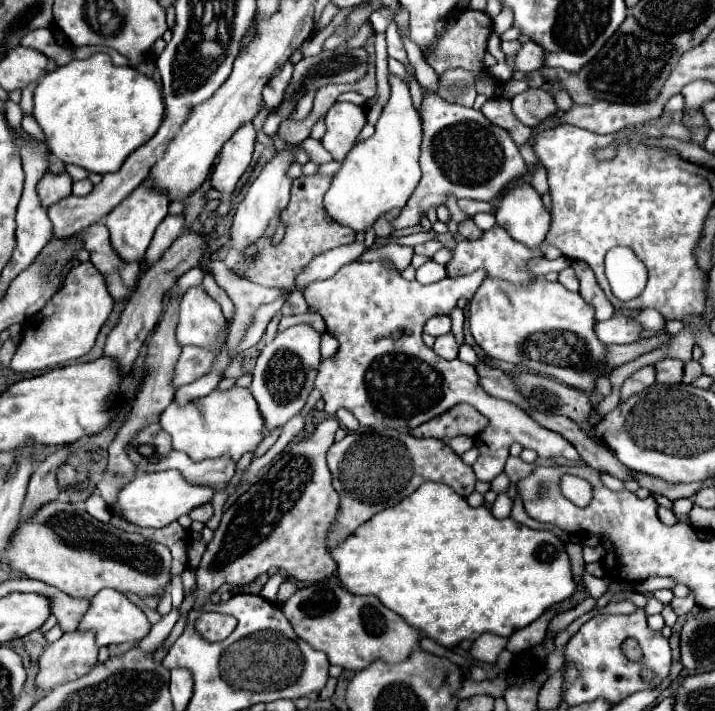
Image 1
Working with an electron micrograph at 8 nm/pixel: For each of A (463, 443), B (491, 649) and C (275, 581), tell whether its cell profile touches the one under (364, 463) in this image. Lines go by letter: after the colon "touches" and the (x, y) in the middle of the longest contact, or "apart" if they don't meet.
A: touches (451, 449)
B: apart
C: apart

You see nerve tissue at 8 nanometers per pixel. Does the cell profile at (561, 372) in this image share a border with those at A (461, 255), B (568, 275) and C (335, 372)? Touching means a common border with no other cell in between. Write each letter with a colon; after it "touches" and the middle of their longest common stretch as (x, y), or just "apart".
A: touches (508, 280)
B: touches (567, 288)
C: touches (477, 287)

